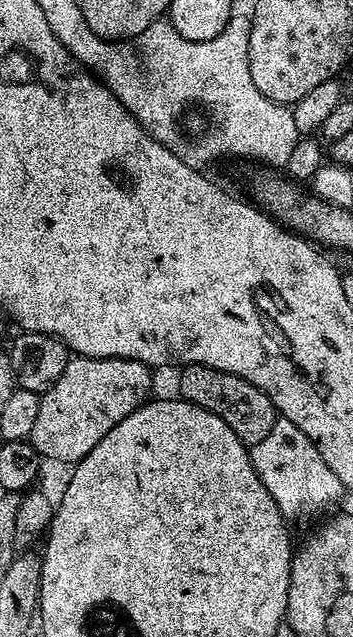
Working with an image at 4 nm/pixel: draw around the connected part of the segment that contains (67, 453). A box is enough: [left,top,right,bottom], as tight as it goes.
[30,355,151,466]

